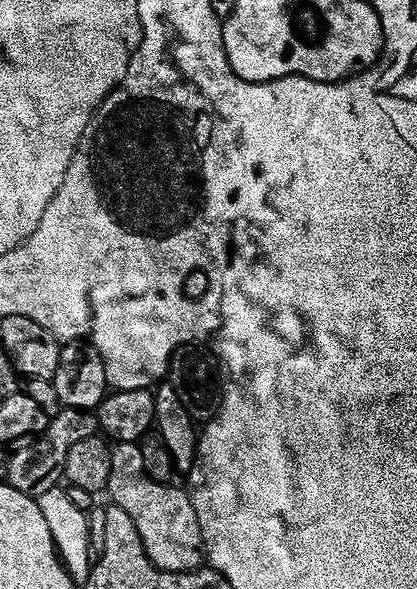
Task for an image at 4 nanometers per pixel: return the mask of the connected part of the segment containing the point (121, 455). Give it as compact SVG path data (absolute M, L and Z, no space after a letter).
M115 443L111 447L110 453L112 454L112 478L110 479L108 496L114 499L111 501L117 508L124 510L124 514L128 514L128 518L132 518L132 522L136 522L136 530L144 542L144 550L150 561L165 572L198 571L206 560L206 547L200 530L200 518L196 518L196 506L192 506L189 491L185 487L174 488L173 483L161 484L152 479L146 472L144 454L137 443Z

